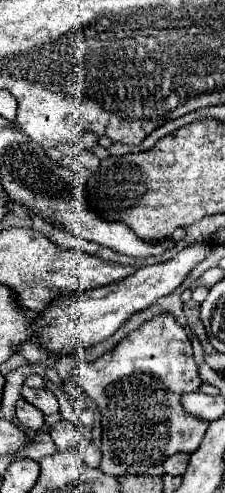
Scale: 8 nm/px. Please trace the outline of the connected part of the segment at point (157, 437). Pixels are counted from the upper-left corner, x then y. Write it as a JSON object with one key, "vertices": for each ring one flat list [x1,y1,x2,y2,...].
{"vertices":[[171,312,153,316,127,334,113,350,77,368,73,380,101,410,101,450,107,450,107,474,143,474,177,452,193,454,209,428,209,422,187,414,179,406,179,394,199,390,201,378,189,336]]}

